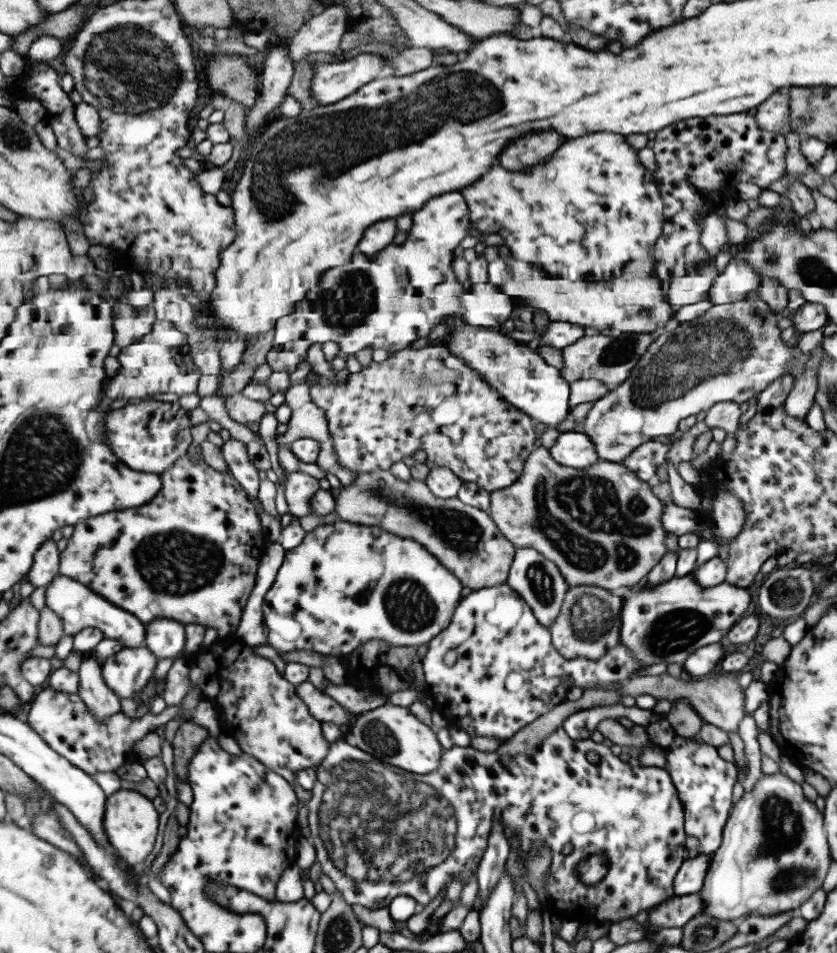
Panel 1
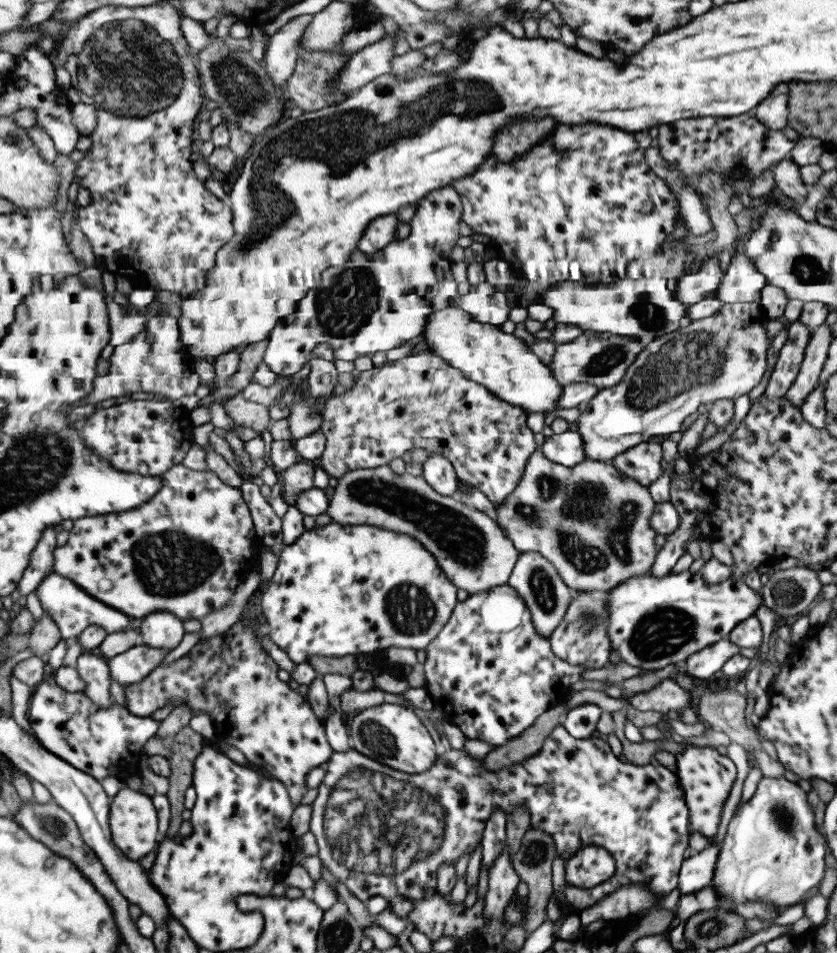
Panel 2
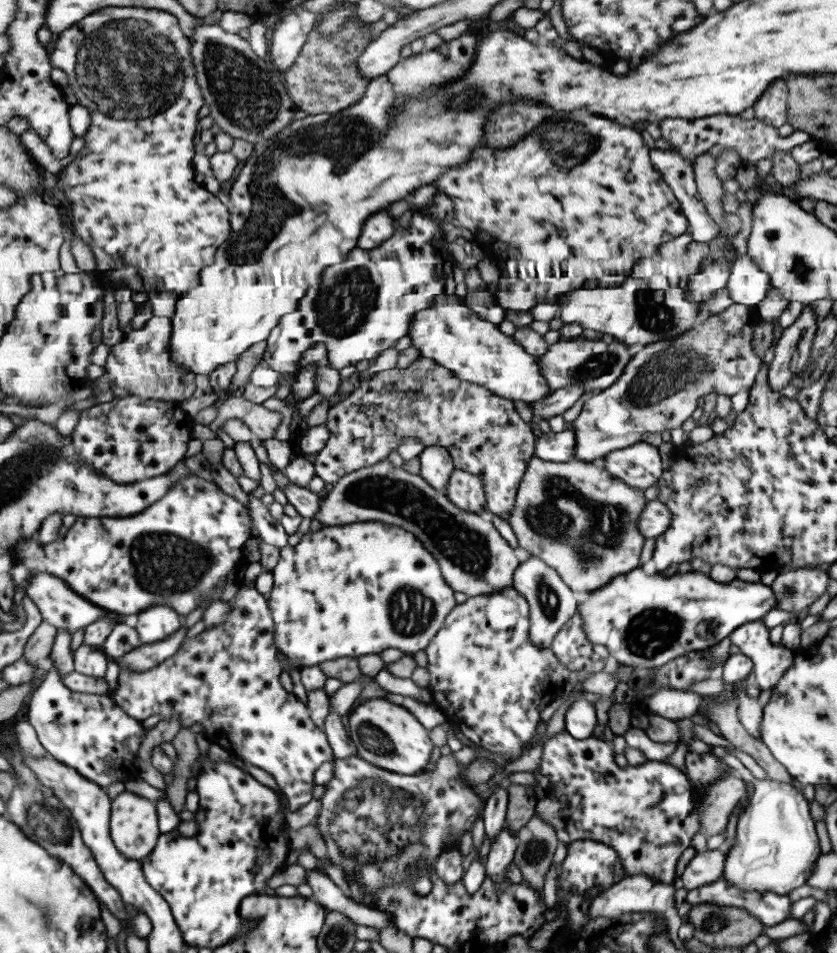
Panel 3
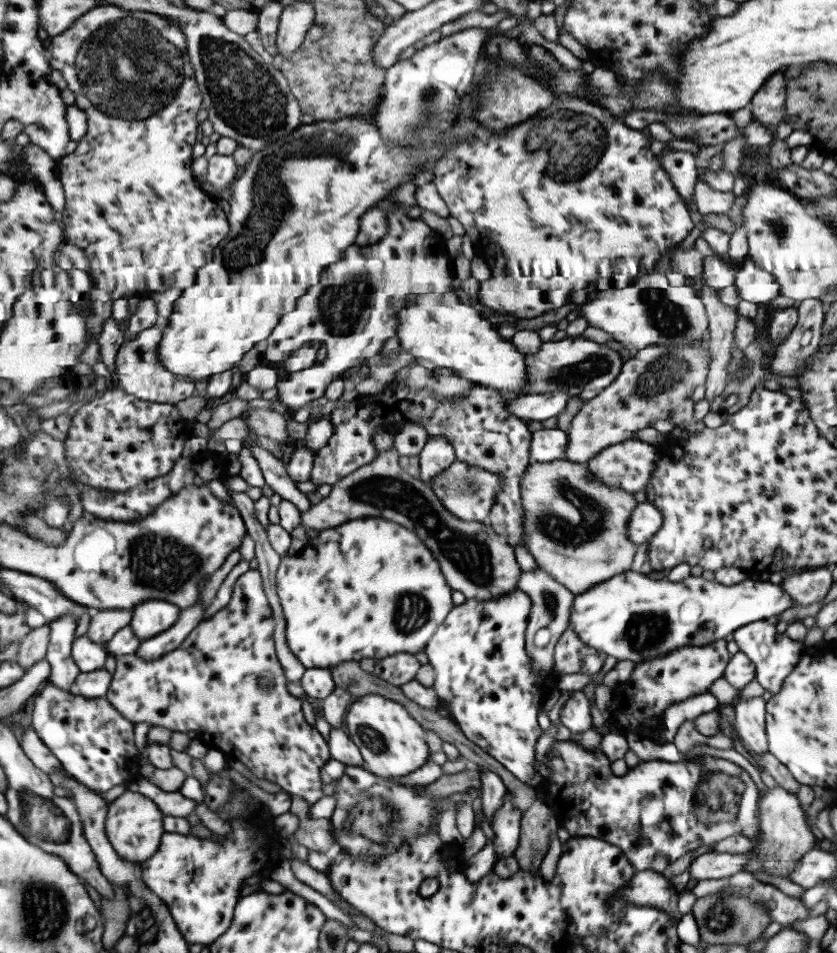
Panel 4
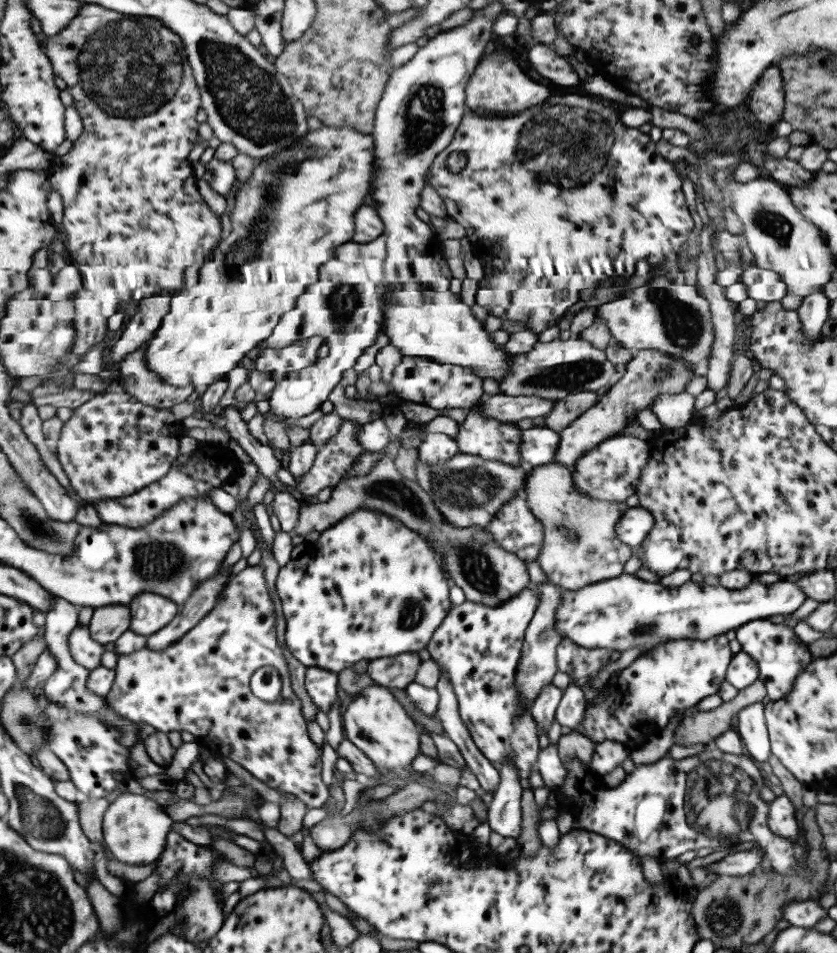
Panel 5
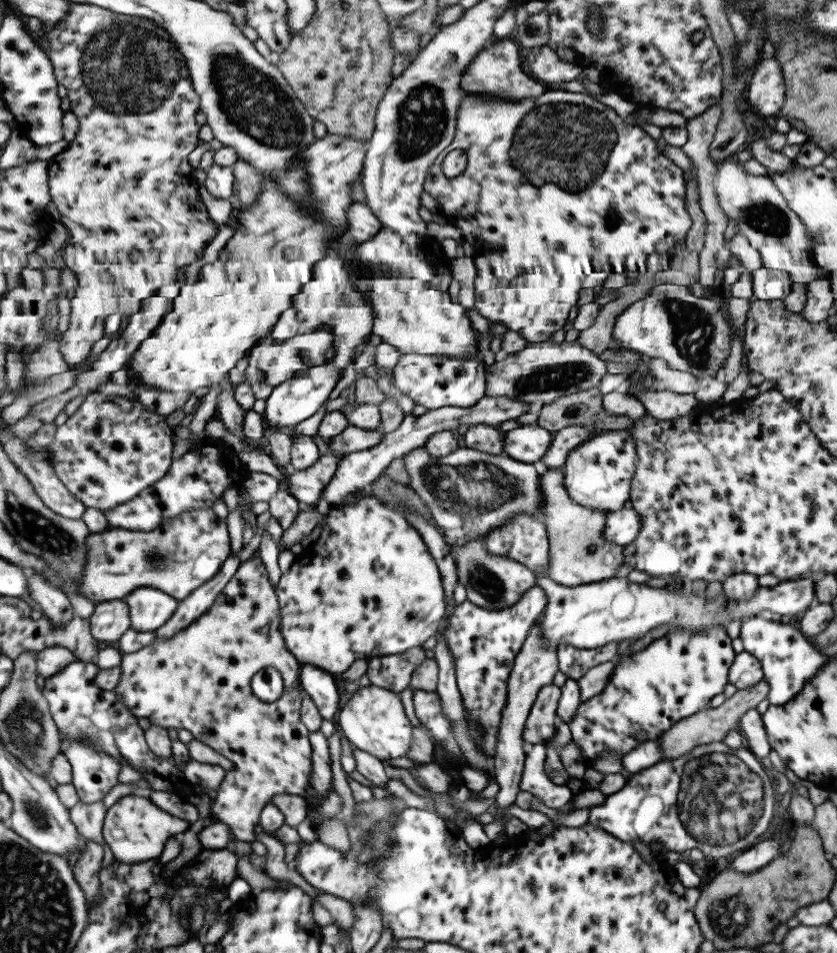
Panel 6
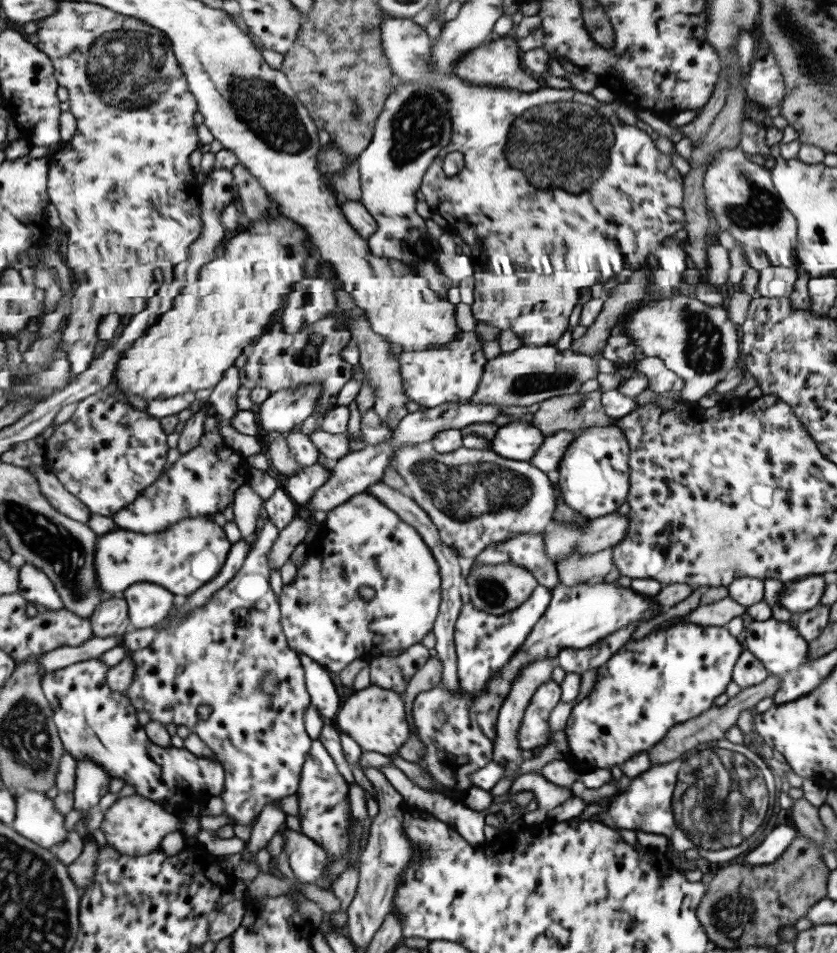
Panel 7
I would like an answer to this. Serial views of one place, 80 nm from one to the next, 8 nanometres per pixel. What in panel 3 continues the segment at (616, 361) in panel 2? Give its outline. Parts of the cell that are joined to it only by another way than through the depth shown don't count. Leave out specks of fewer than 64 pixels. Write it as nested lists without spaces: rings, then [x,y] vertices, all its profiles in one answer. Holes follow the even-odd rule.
[[[583,337],[557,341],[549,345],[547,352],[537,358],[537,367],[541,371],[549,391],[563,389],[569,386],[581,387],[585,392],[599,392],[613,385],[619,375],[623,373],[625,364],[631,360],[635,349],[612,340],[611,344],[605,342],[589,341]]]

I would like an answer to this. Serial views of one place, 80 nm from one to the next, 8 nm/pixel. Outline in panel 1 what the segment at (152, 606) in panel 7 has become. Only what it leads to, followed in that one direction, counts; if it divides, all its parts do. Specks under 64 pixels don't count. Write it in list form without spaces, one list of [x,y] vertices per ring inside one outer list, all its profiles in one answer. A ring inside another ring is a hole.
[[[153,618],[145,624],[143,646],[147,647],[158,661],[161,658],[178,658],[184,650],[183,625],[170,618]]]

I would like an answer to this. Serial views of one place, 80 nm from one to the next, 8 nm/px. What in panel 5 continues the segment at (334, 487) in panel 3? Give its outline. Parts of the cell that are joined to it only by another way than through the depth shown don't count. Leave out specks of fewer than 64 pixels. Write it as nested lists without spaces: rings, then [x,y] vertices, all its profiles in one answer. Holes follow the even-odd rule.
[[[391,437],[385,446],[386,453],[383,458],[371,467],[367,475],[363,477],[355,475],[341,480],[333,485],[330,497],[323,502],[301,505],[296,525],[292,528],[290,535],[304,536],[312,530],[320,533],[357,509],[378,510],[396,518],[407,528],[425,538],[433,548],[433,552],[439,554],[439,558],[444,560],[445,576],[451,585],[461,588],[465,601],[497,607],[528,586],[530,580],[524,561],[497,546],[492,536],[480,526],[457,528],[449,524],[439,514],[429,495],[414,479],[403,478],[395,471],[393,458],[397,456],[398,448],[397,437]]]

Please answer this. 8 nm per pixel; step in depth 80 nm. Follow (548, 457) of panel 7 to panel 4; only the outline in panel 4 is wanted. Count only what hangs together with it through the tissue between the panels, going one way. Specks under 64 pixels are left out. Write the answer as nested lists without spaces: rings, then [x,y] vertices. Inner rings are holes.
[[[707,335],[701,341],[687,343],[685,346],[651,345],[634,352],[631,358],[622,364],[620,372],[612,380],[613,382],[599,391],[594,398],[584,402],[571,419],[569,428],[565,432],[567,435],[565,461],[585,464],[606,446],[637,438],[635,431],[650,427],[655,419],[667,419],[672,426],[680,426],[688,434],[701,431],[705,426],[702,421],[693,417],[692,392],[695,390],[695,386],[699,386],[699,384],[704,386],[709,360],[711,359],[709,359],[709,338]]]

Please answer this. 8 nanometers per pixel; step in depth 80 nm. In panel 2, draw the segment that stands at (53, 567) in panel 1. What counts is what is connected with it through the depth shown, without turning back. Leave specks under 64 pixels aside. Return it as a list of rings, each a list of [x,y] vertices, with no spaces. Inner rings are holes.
[[[49,525],[43,532],[40,540],[37,541],[35,548],[29,557],[29,564],[23,572],[16,587],[15,595],[26,596],[34,591],[38,584],[52,572],[53,555],[52,550],[55,546],[55,535],[57,526]]]

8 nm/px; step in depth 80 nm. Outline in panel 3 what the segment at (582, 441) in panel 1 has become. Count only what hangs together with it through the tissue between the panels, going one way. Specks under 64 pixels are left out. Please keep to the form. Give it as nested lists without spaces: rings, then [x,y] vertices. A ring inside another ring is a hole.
[[[571,430],[548,431],[537,436],[533,447],[533,457],[546,462],[577,461],[574,453],[574,434]]]

